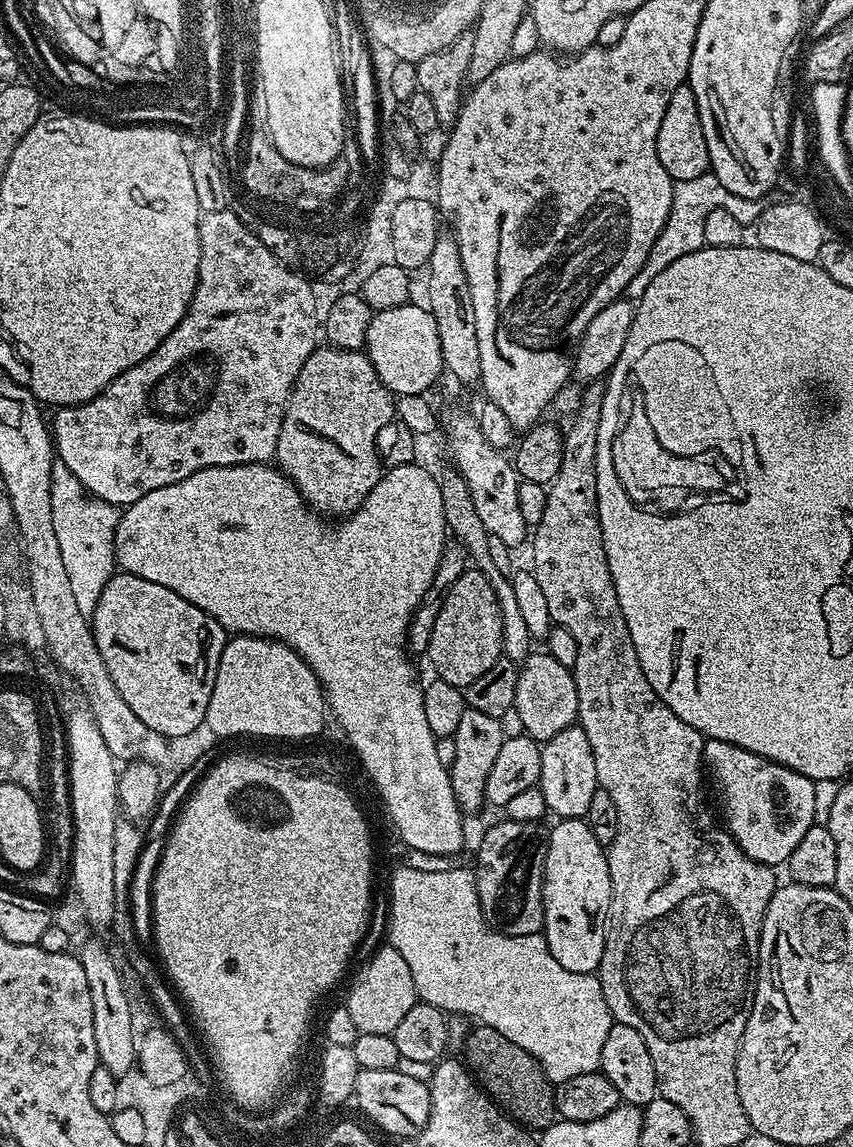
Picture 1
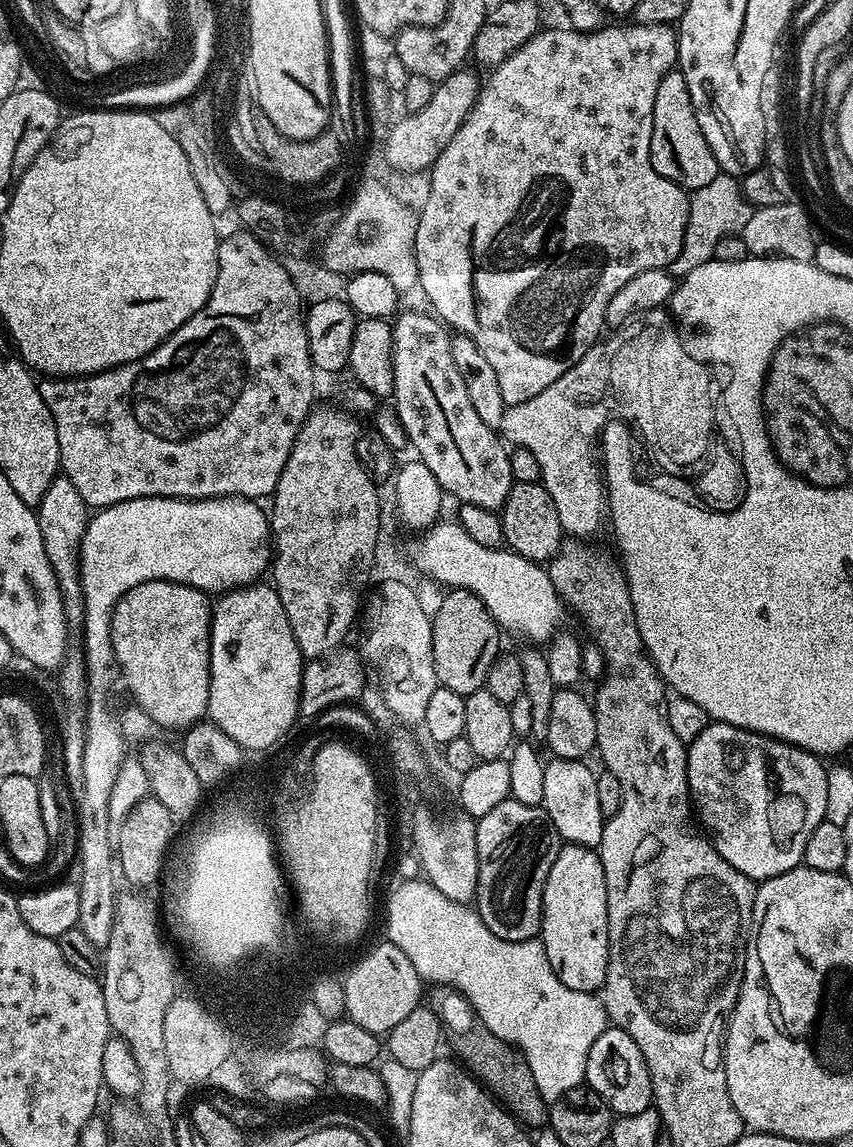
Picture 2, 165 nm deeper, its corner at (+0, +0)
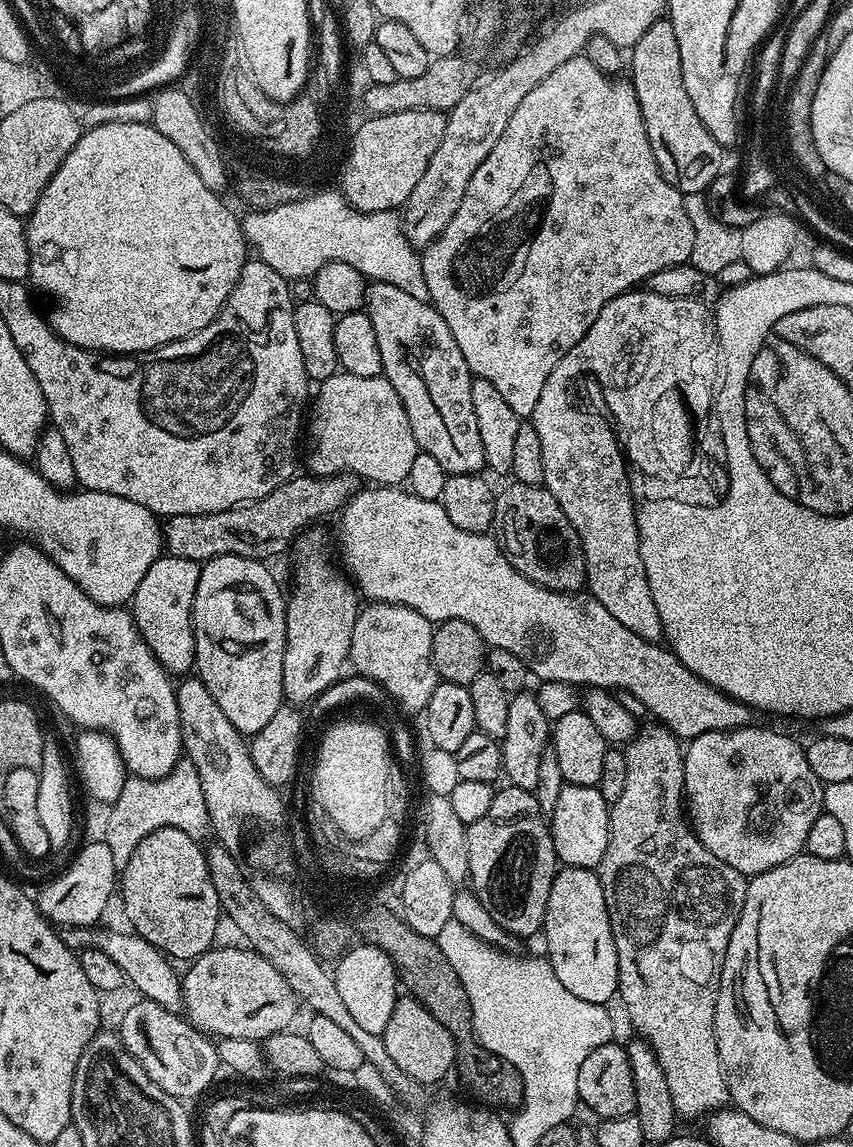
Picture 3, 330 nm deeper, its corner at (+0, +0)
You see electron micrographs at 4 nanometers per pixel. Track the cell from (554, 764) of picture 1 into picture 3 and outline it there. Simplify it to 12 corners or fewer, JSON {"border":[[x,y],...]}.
{"border":[[565,784],[550,813],[557,861],[599,869],[610,805]]}

